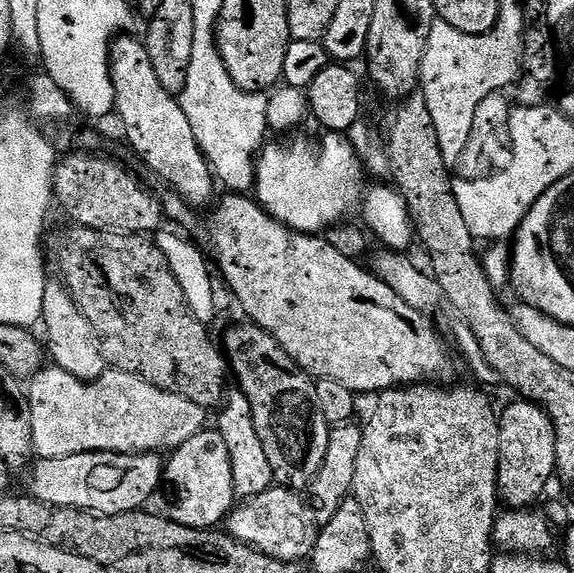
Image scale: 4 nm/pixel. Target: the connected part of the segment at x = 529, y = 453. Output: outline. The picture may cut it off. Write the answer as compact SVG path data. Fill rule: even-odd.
M515 398L498 417L499 422L499 498L508 509L527 510L543 496L551 475L556 475L555 427L546 410L531 400Z

